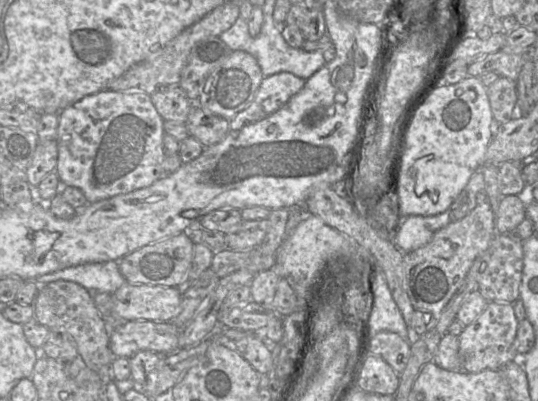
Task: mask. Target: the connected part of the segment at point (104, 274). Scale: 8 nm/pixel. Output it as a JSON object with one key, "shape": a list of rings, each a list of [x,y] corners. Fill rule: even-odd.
{"shape":[[[104,261],[71,266],[34,279],[39,285],[57,280],[73,281],[90,292],[113,294],[126,283],[118,261]]]}

